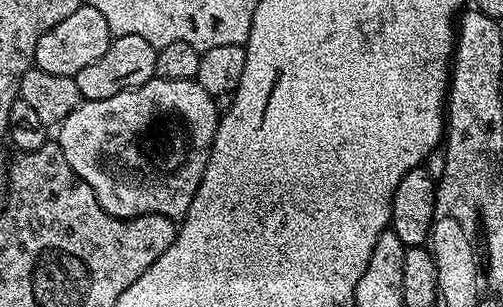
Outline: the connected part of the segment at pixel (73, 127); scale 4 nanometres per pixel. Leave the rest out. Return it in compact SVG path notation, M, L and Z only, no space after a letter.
M154 77L138 88L118 92L118 96L110 96L106 100L81 101L80 105L74 108L74 112L70 112L70 116L66 116L64 121L59 123L60 138L58 137L58 145L62 148L70 168L74 168L74 172L82 180L86 180L86 184L90 184L94 196L100 201L106 212L110 212L119 218L137 218L143 214L157 214L173 220L180 220L183 219L185 212L190 208L190 204L194 200L194 192L198 192L198 184L202 184L202 176L206 172L206 164L210 160L210 152L214 144L217 121L218 115L215 110L213 95L207 94L197 82Z

